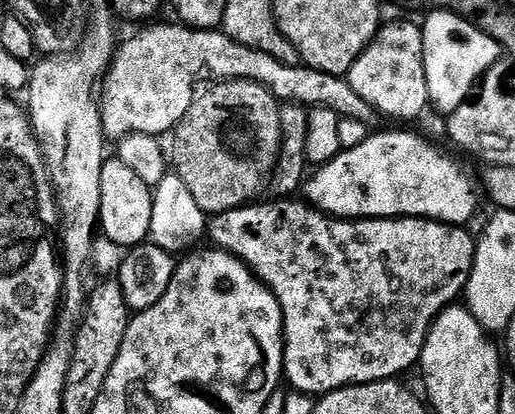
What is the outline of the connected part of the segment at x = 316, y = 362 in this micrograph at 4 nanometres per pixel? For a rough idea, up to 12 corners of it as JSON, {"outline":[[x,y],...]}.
{"outline":[[307,202],[208,236],[284,311],[319,398],[415,369],[477,237]]}

